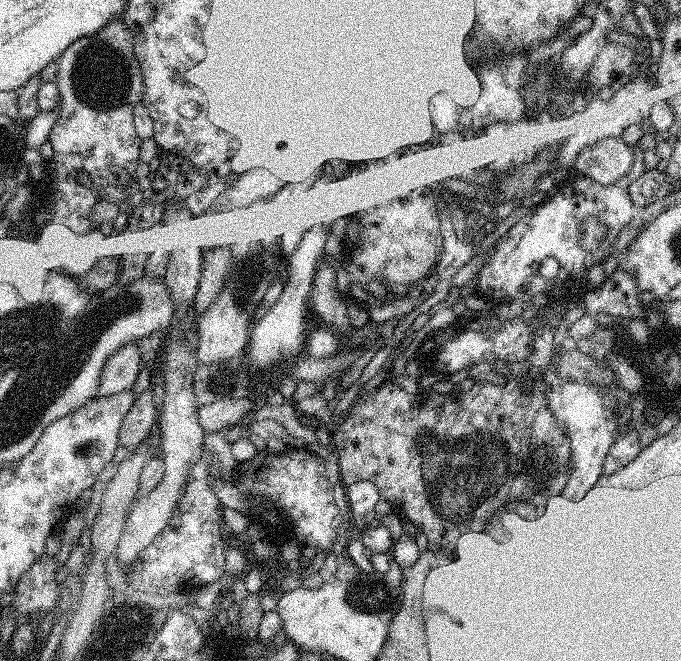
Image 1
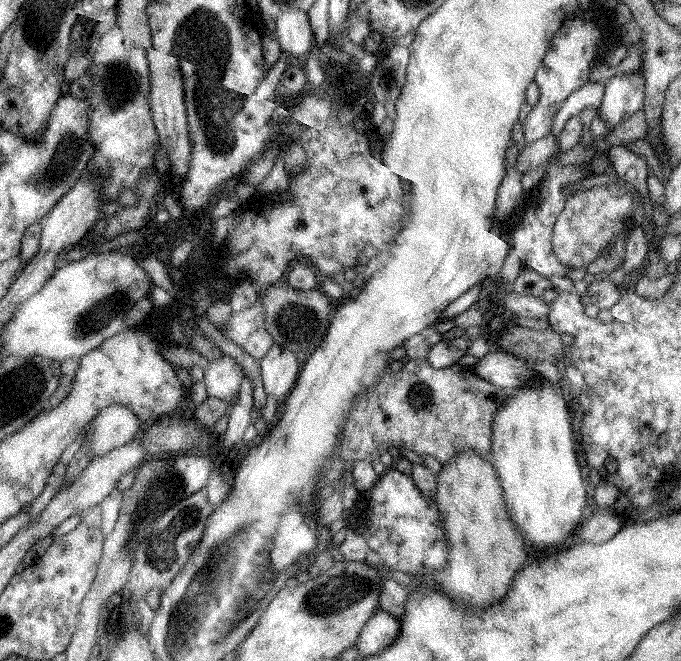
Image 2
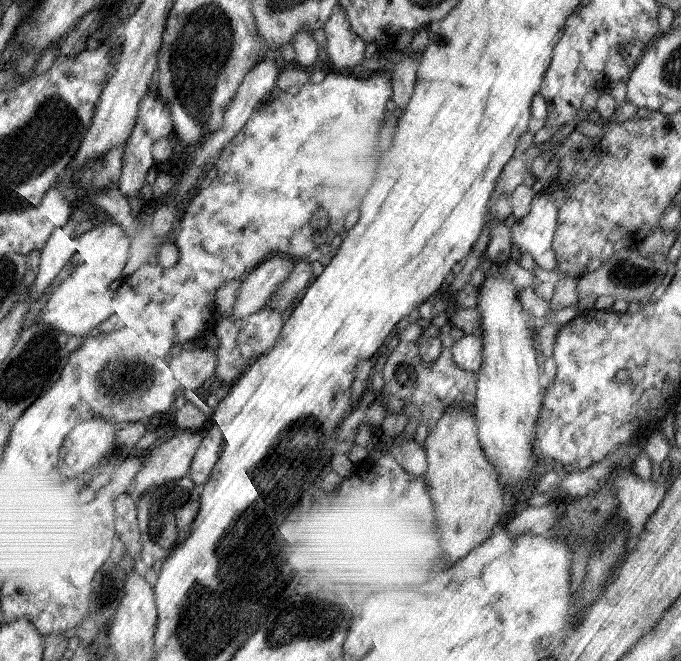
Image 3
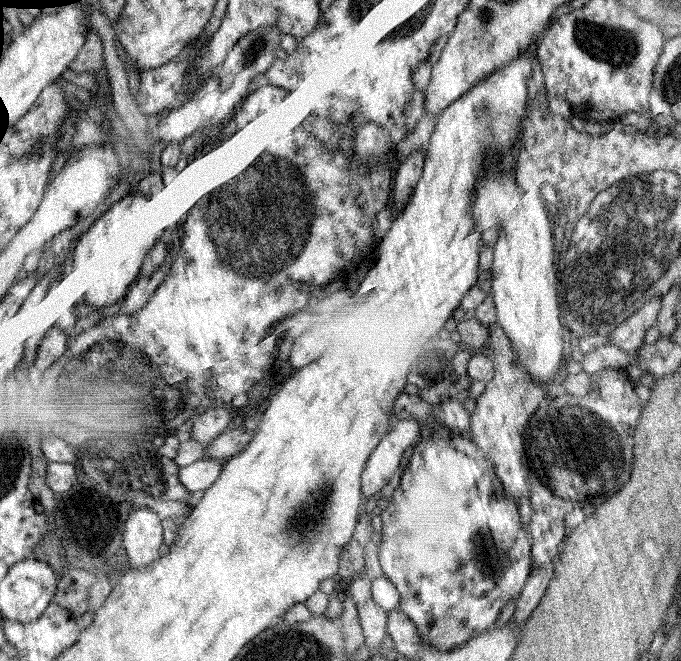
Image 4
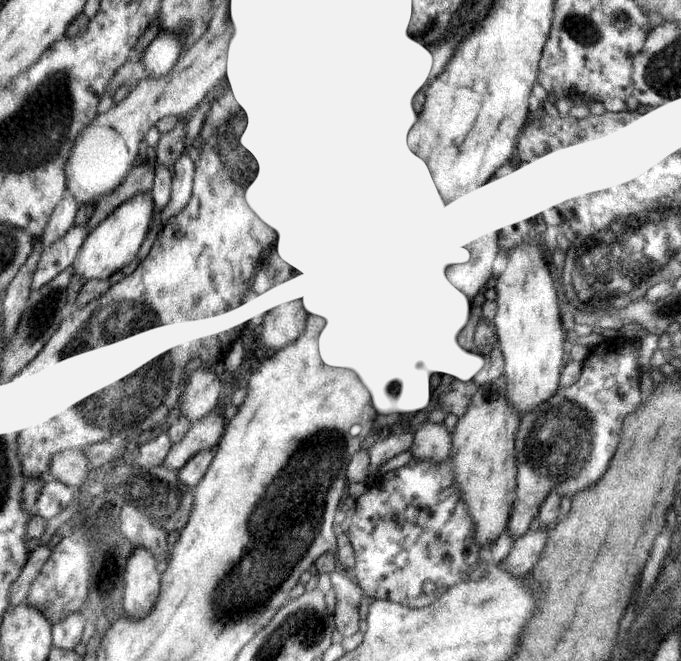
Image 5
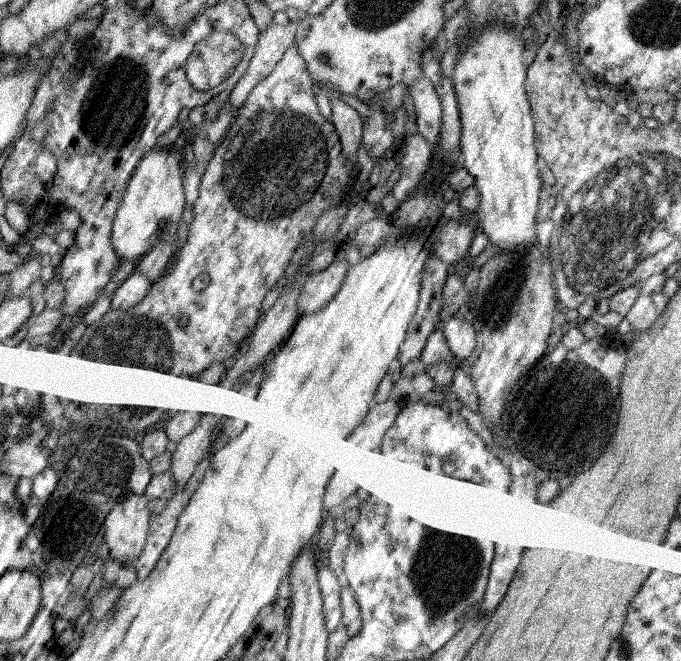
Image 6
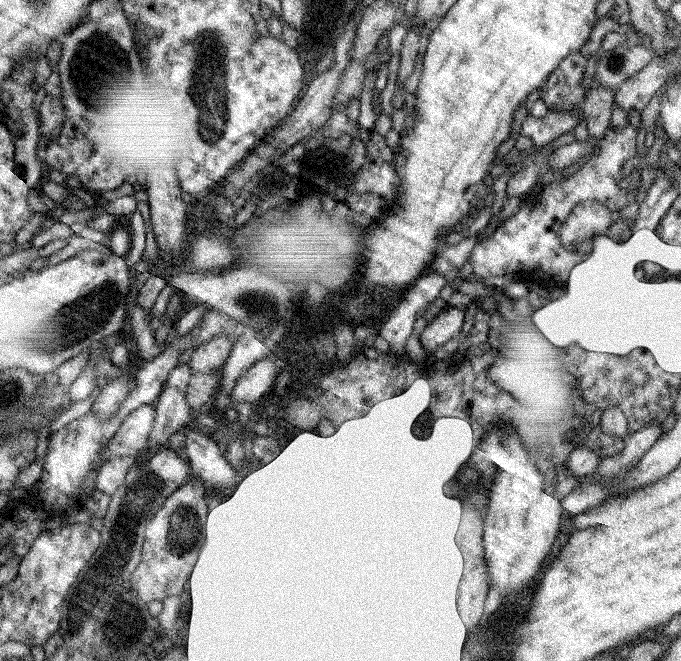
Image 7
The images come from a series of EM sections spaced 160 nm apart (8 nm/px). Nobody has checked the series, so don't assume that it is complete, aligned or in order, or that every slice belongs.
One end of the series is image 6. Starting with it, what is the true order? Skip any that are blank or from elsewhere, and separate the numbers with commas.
6, 4, 5, 3, 2, 7, 1

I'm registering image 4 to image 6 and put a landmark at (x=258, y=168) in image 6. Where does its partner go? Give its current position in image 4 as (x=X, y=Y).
(x=237, y=220)

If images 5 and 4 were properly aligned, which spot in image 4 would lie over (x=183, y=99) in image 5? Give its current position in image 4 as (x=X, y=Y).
(x=182, y=135)

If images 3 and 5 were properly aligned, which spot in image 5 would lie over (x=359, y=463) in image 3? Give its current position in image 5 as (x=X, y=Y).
(x=373, y=479)

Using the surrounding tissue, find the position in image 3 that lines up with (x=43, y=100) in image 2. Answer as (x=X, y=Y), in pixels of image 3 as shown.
(x=27, y=78)

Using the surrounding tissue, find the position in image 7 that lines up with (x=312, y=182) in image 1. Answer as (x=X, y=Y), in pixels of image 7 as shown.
(x=306, y=194)

